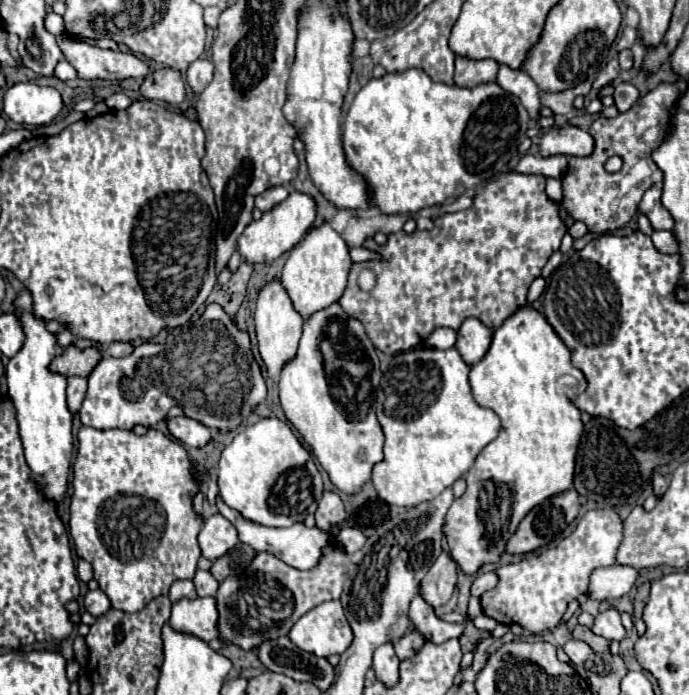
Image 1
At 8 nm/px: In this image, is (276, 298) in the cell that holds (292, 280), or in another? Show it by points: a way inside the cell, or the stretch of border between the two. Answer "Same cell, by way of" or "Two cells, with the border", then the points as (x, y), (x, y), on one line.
Two cells, with the border (281, 280), (281, 284), (284, 286), (288, 297), (292, 300), (294, 309), (305, 322)

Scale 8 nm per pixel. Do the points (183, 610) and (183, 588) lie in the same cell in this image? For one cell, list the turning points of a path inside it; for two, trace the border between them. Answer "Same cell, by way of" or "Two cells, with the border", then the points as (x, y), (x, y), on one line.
Two cells, with the border (173, 604), (177, 603), (178, 601), (181, 601), (182, 599), (194, 600), (197, 599), (199, 596)

